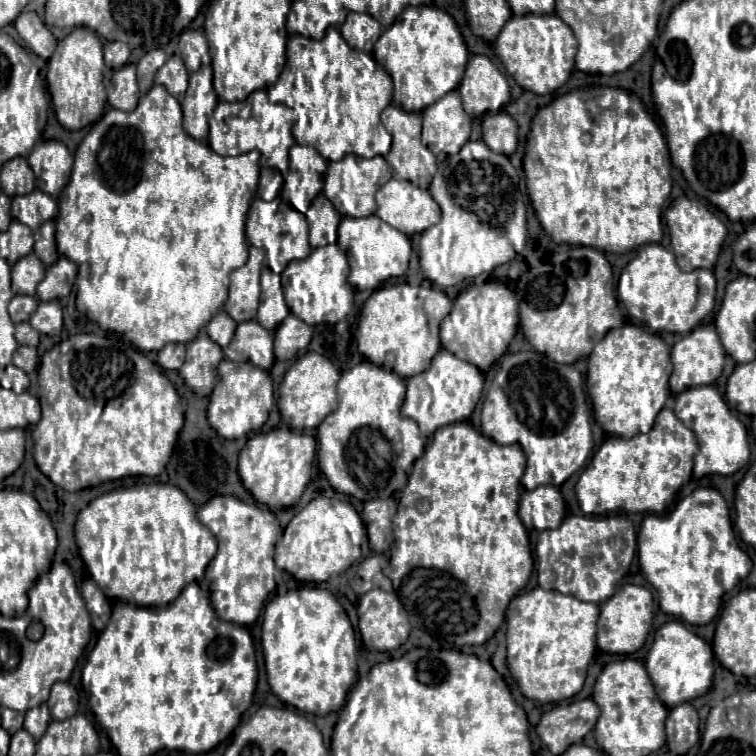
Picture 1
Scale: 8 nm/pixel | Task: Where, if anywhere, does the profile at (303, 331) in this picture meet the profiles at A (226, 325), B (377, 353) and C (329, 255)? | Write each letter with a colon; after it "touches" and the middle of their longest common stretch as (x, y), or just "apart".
A: apart
B: apart
C: touches (301, 319)

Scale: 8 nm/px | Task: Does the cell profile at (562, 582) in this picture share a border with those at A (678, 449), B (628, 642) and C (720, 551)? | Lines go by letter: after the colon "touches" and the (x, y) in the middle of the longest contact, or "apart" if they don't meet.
A: touches (607, 514)
B: touches (609, 597)
C: touches (636, 541)

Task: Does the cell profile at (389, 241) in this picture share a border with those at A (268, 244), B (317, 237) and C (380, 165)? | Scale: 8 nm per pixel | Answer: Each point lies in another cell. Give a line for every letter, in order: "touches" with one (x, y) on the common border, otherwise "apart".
A: apart
B: touches (337, 230)
C: touches (358, 217)

